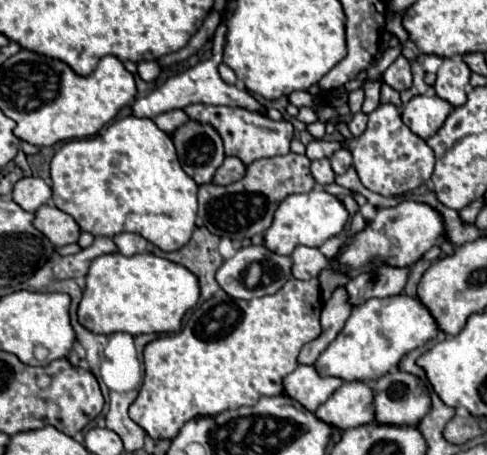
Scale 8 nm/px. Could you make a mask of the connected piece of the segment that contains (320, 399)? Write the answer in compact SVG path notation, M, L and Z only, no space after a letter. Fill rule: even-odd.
M299 365L293 373L289 373L285 379L285 393L299 401L305 409L317 411L319 405L323 405L335 389L343 385L341 377L321 377L313 365Z

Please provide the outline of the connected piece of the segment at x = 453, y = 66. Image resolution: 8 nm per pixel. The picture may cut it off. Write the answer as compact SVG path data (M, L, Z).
M449 57L443 59L433 87L439 97L449 101L453 107L459 107L467 97L465 87L469 83L469 77L471 77L471 69L467 67L467 63L461 57Z

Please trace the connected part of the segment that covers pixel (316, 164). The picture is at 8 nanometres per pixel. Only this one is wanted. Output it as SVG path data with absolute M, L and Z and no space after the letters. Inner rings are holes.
M319 159L319 161L313 161L311 163L311 173L315 177L315 181L319 185L329 185L335 181L335 173L331 169L331 163L329 159Z

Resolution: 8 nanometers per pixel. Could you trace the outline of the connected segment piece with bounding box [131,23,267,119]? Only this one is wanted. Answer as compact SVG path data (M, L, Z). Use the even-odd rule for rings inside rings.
M221 23L215 31L215 37L213 37L213 57L195 65L191 71L183 71L175 77L169 77L161 87L153 89L147 97L143 99L135 99L131 109L133 109L133 115L137 117L157 117L159 113L165 113L165 111L171 111L171 109L183 109L191 103L205 103L205 105L227 105L227 107L243 107L247 111L253 111L253 113L265 113L267 109L251 95L247 93L245 89L239 89L239 87L231 87L227 85L215 65L221 63L221 55L223 55L223 45L225 45L225 23Z

